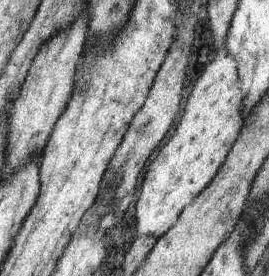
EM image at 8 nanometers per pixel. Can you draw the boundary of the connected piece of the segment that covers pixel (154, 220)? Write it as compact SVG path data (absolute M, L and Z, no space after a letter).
M218 53L196 79L174 134L146 169L135 204L135 233L160 239L176 223L179 213L212 181L240 133L242 91L232 55Z

